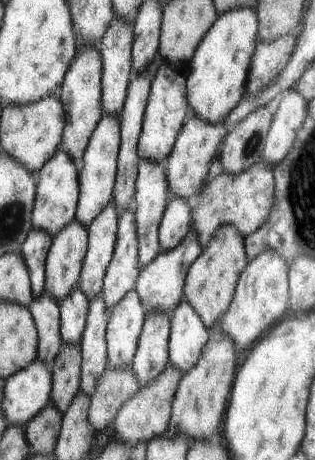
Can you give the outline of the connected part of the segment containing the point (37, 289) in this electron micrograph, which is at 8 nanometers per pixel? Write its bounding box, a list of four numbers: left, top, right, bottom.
[19,229,52,300]

